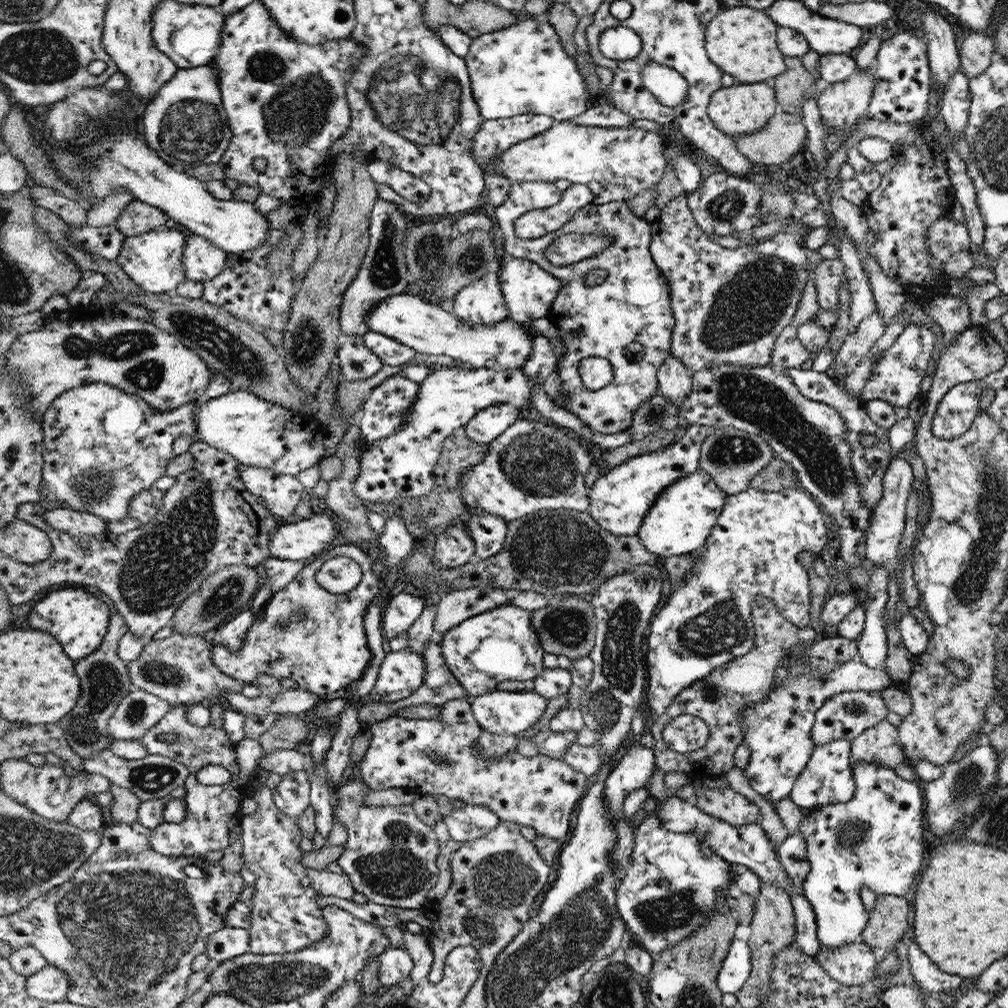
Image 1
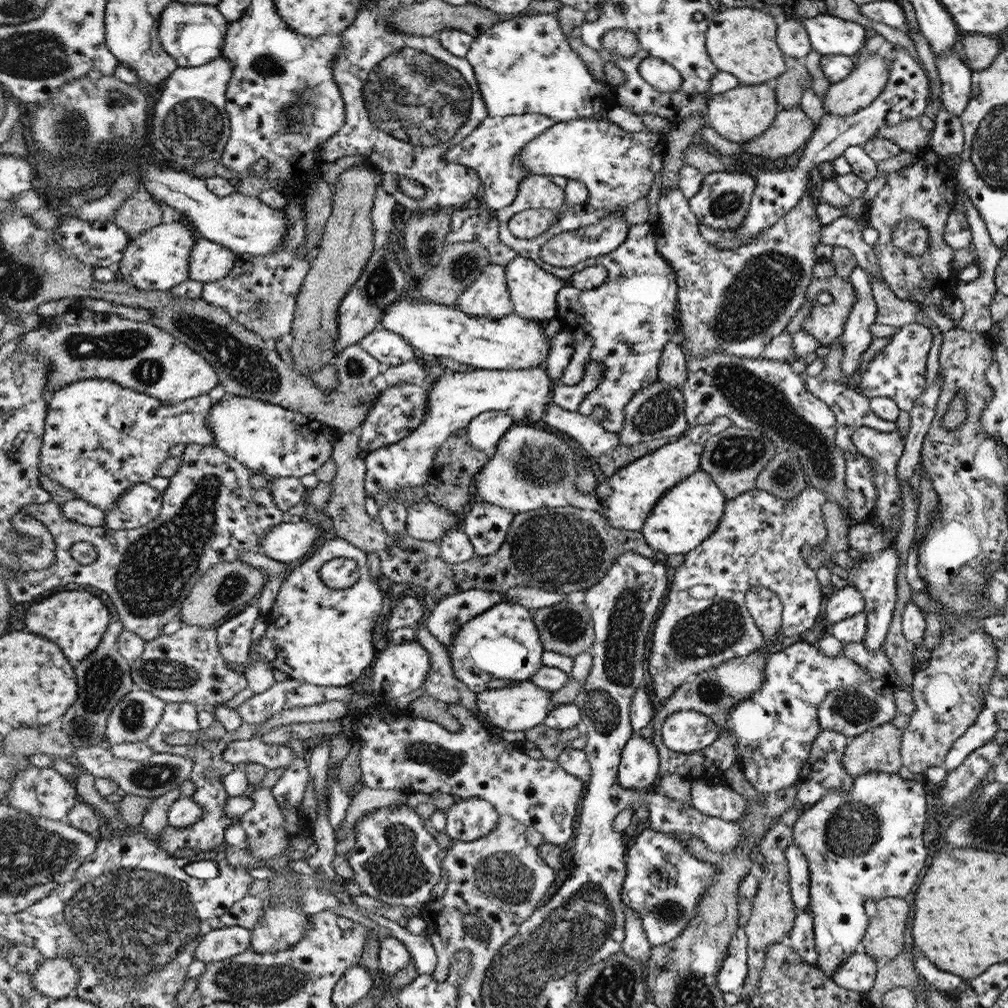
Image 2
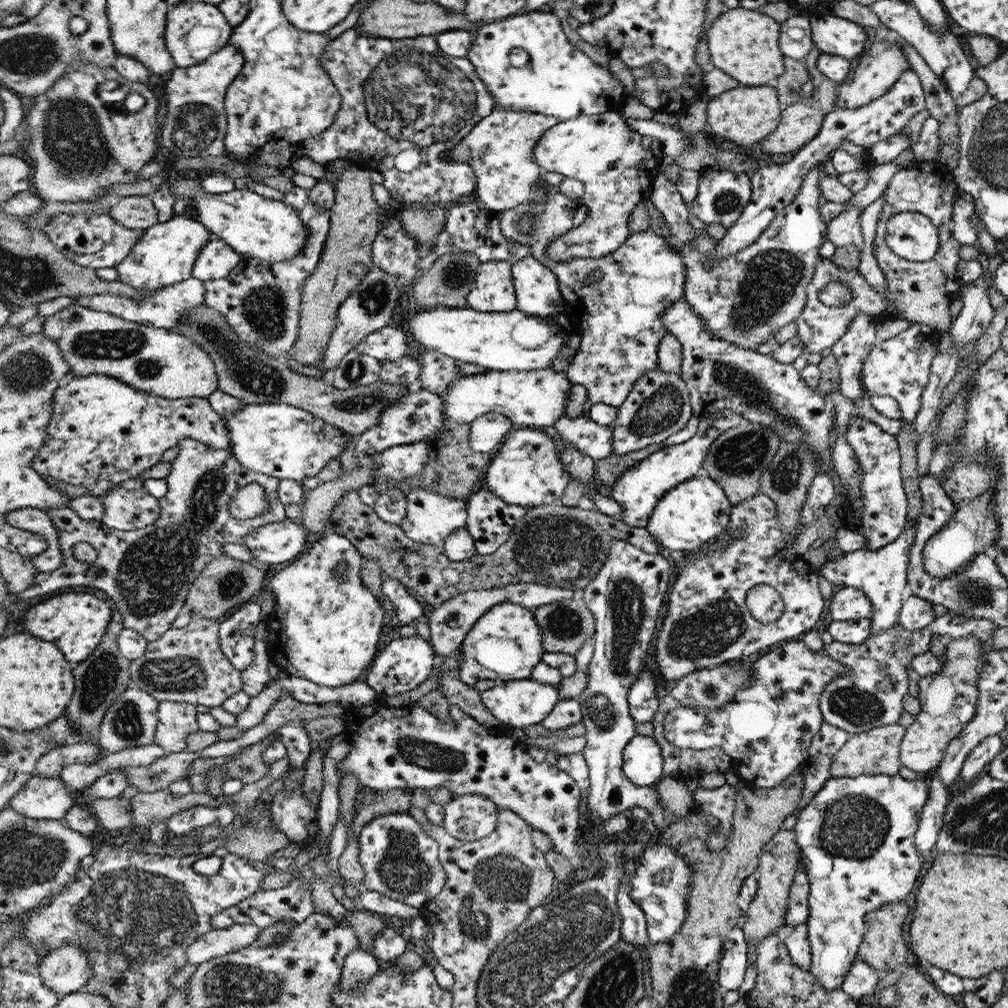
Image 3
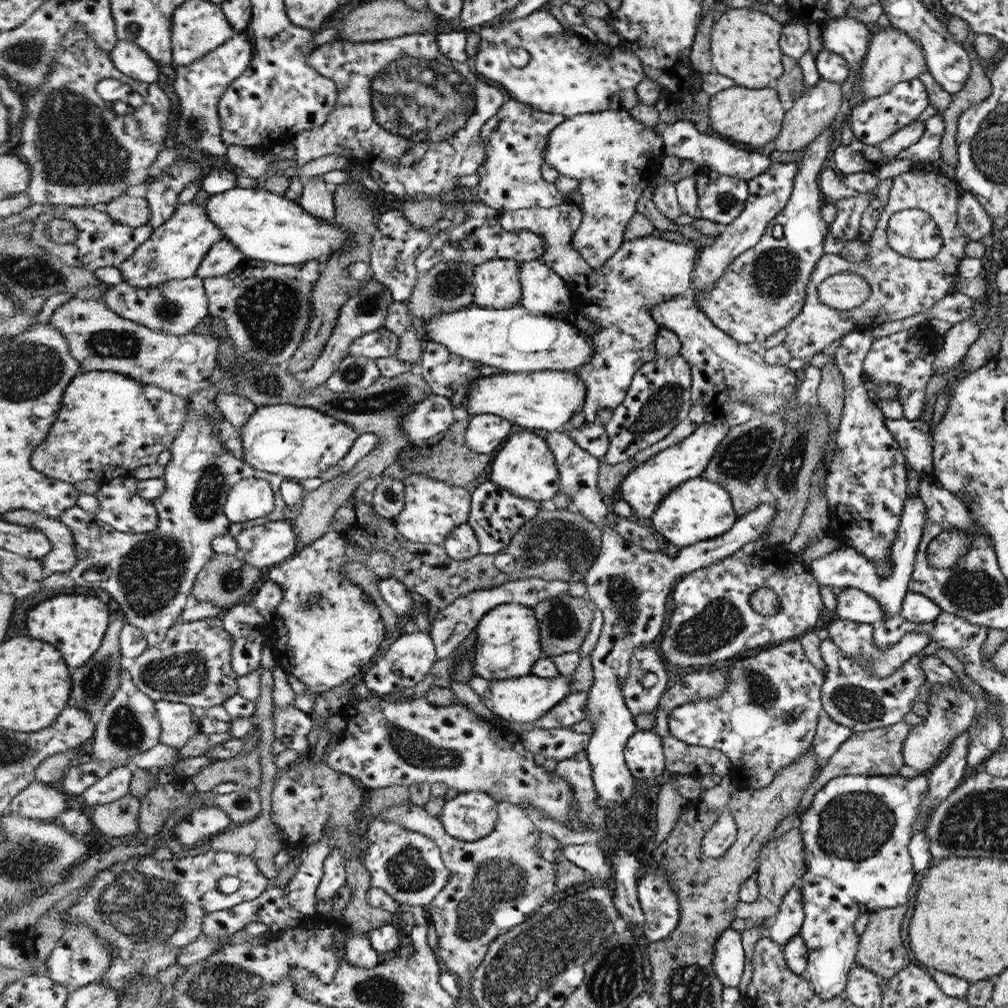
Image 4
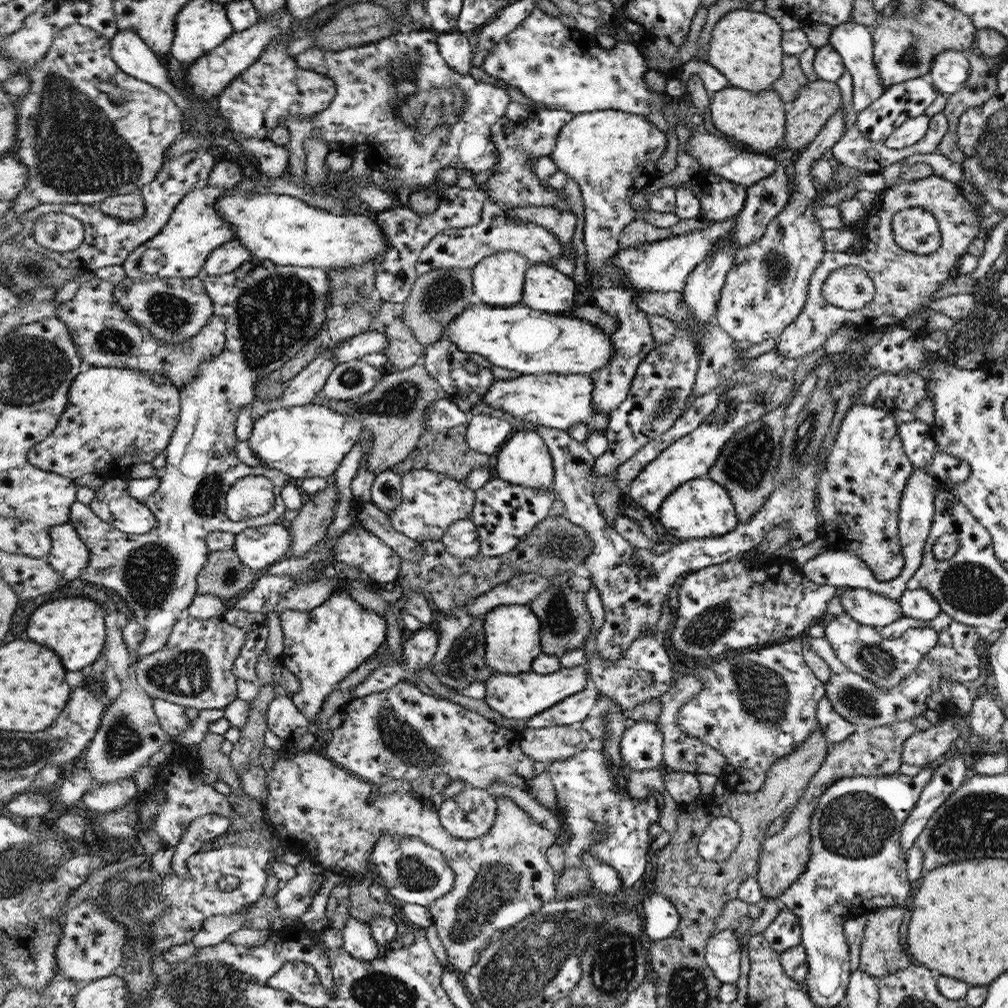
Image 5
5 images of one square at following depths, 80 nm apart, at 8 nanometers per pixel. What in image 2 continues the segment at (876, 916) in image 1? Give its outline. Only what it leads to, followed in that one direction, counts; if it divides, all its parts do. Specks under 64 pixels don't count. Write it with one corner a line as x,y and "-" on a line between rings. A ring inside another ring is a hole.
892,897
878,899
875,904
877,910
872,916
867,935
863,936
861,950
874,957
876,961
882,956
892,960
904,950
904,932
906,932
906,918
908,918
910,908
908,908
905,899

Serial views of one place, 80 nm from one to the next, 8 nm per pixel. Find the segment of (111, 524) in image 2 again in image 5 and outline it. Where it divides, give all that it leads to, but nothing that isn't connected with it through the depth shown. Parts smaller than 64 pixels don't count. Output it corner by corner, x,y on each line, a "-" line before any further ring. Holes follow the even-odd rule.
115,475
106,479
91,507
104,521
129,535
144,536
158,525
152,508
130,494
130,481

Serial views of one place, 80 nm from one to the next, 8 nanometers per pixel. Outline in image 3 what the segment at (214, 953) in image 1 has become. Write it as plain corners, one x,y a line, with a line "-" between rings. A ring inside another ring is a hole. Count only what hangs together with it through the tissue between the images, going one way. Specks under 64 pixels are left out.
233,924
225,929
212,929
189,948
189,963
200,966
217,956
254,945
262,929
255,924

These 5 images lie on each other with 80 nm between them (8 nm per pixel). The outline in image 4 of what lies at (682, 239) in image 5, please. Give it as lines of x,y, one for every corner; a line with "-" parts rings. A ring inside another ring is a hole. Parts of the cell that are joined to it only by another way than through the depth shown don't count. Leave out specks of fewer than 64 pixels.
567,200
550,208
505,211
502,225
504,229
526,229
543,236
546,251
539,260
563,277
568,289
572,290
575,308
599,326
592,336
595,354
591,362
574,370
575,375
582,377
583,384
587,385
586,400
581,410
586,422
594,423
596,410
619,407
640,368
655,359
655,340
660,324
653,319
651,310
655,304
691,289
696,260
702,251
696,249
692,239
685,238
676,243
650,235
625,241
603,266
592,267
571,244
571,231
580,226
582,219
581,206

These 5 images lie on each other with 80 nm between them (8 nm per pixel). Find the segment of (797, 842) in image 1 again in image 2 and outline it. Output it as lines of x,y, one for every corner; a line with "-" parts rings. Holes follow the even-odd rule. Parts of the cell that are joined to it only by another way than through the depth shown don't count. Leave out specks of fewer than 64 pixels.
795,842
788,846
786,857
790,869
790,885
792,900
795,903
796,914
810,910
810,865
807,857

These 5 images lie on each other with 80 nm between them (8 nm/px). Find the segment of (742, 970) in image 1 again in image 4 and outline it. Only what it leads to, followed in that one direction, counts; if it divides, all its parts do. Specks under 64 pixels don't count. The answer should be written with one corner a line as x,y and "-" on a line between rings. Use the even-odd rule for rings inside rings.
731,926
715,942
715,974
724,987
736,987
740,984
744,970
744,948
740,931

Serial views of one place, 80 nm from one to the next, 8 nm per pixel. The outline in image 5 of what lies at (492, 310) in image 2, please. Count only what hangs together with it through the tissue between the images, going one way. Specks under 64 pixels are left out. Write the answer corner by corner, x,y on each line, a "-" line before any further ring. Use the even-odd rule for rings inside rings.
497,252
471,269
474,299
496,308
518,305
523,300
526,270
532,264
517,252

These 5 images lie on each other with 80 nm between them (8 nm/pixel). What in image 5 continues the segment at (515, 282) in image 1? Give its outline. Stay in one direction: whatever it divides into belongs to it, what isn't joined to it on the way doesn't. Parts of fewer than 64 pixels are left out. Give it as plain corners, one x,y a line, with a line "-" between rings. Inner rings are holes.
530,264
523,285
522,304
532,310
564,314
576,300
574,282
552,264

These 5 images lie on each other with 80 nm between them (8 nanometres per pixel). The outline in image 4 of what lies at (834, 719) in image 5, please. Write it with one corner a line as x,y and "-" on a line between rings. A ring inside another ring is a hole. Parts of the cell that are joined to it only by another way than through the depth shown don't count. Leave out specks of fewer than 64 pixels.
828,713
819,715
818,730
811,744
811,748
815,748
815,756
818,756
819,769
824,767
839,746
853,734
851,728
834,722

